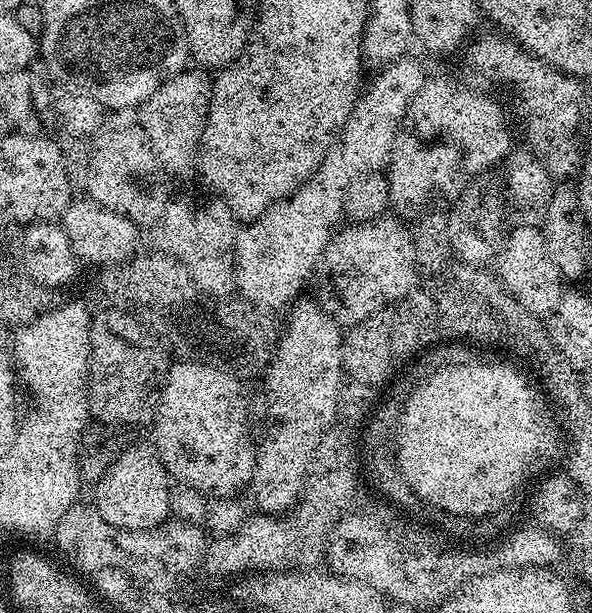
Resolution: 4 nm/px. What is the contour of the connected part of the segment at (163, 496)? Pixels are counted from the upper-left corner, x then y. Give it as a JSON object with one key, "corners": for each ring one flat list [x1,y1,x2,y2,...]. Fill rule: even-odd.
{"corners":[[136,440,105,471,103,478,94,482,95,498,93,504,97,511,108,523,118,529,152,529,168,520,171,508,169,507,169,491,173,484,168,477,167,469,161,463,159,453,154,444]]}

